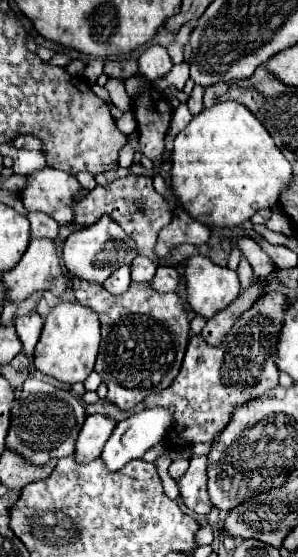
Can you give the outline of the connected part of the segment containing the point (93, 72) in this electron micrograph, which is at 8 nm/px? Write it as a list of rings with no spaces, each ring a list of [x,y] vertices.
[[[92,59],[92,61],[88,61],[86,63],[86,69],[84,69],[84,77],[90,81],[90,85],[94,85],[96,83],[96,79],[100,77],[100,73],[102,73],[102,67],[104,67],[104,59],[100,61],[100,59]]]

